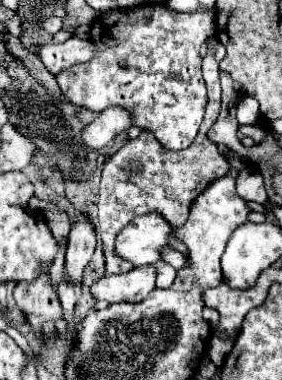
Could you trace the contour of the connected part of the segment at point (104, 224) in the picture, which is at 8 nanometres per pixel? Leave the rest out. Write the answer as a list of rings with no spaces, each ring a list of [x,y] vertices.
[[[216,39],[210,41],[208,53],[202,63],[204,81],[208,87],[208,107],[206,117],[202,121],[200,133],[194,139],[194,143],[188,149],[182,151],[170,151],[154,137],[150,131],[142,131],[140,137],[128,141],[120,151],[116,151],[102,169],[100,179],[100,193],[98,193],[98,235],[104,243],[104,257],[106,257],[106,273],[126,273],[133,269],[131,263],[125,261],[116,253],[114,241],[116,235],[138,215],[158,211],[162,213],[170,223],[182,227],[188,219],[190,205],[194,203],[194,197],[202,193],[212,181],[218,177],[228,175],[232,165],[228,159],[218,151],[214,143],[208,141],[206,133],[216,123],[220,113],[220,81],[218,81],[218,61],[214,61],[212,47],[216,45]]]

